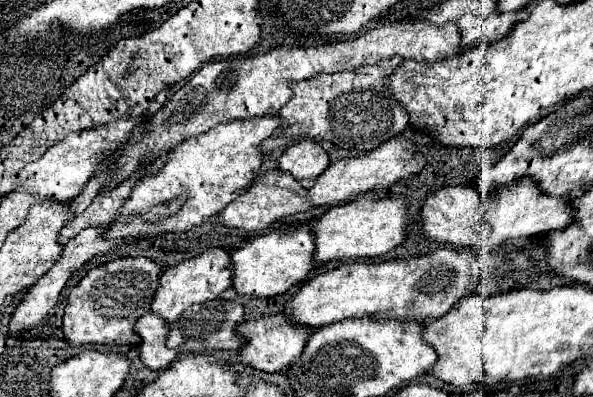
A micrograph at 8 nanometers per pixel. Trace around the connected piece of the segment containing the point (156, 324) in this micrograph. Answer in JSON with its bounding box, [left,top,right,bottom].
[135,312,177,370]

